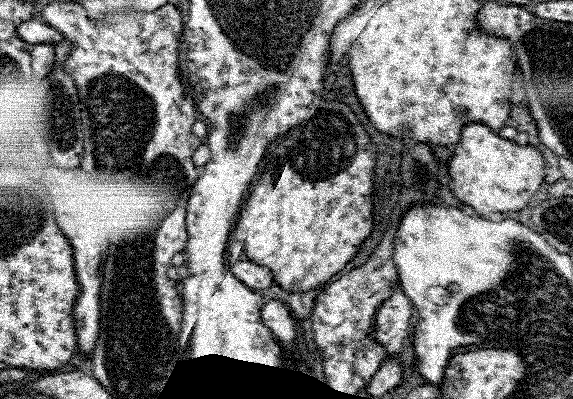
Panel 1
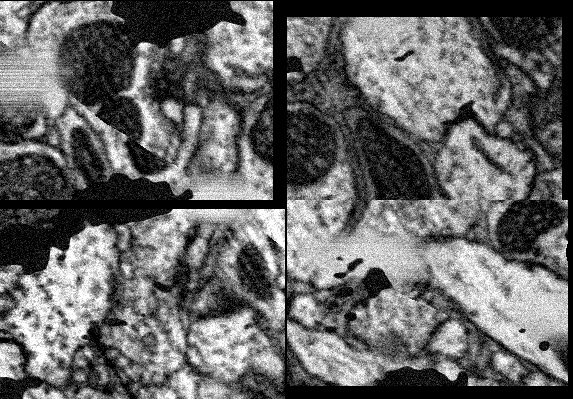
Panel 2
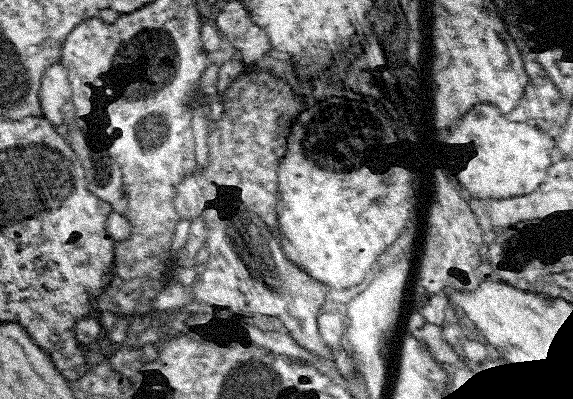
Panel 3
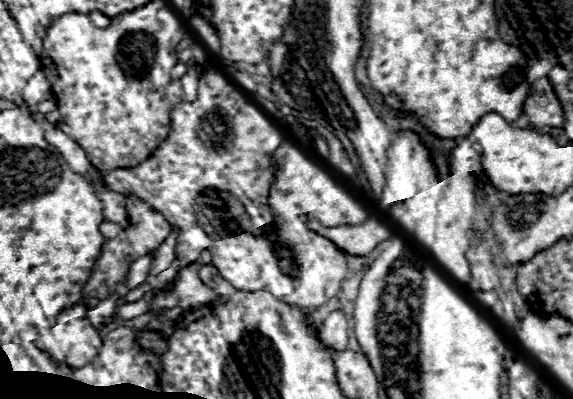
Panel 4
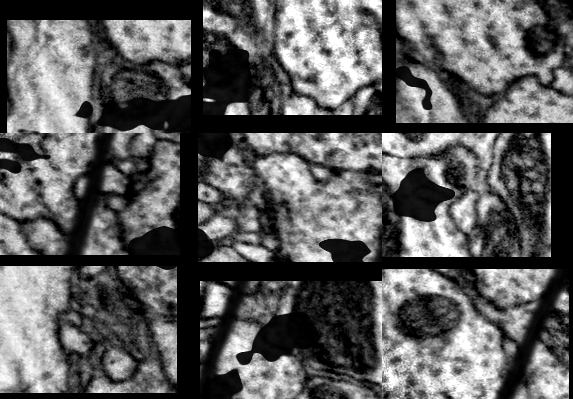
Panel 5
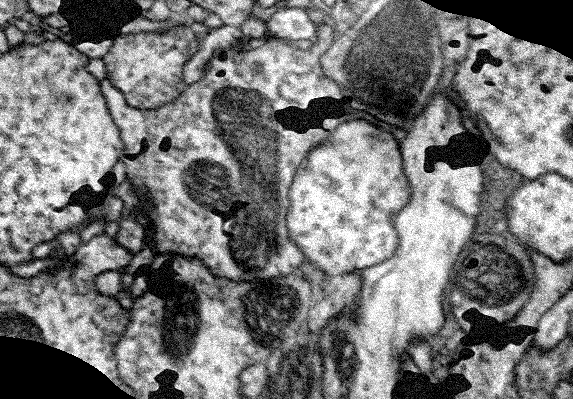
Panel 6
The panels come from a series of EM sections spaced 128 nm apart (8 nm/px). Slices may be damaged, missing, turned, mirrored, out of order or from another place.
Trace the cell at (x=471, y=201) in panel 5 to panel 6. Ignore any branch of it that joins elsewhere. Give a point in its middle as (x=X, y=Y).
(x=254, y=379)

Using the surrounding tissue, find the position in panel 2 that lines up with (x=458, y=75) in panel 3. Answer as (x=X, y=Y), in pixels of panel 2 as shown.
(x=452, y=84)

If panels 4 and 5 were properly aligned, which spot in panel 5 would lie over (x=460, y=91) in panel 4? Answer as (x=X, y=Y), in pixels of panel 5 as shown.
(x=484, y=58)

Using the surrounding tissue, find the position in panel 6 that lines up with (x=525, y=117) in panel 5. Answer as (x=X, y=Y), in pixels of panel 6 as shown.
(x=534, y=208)

